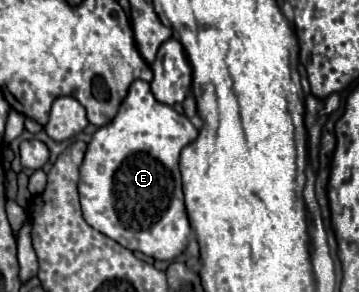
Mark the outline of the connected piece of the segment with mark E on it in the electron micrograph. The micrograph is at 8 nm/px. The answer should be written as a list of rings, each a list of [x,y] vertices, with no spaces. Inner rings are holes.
[[[134,80],[118,114],[94,132],[86,148],[78,182],[84,220],[124,248],[140,250],[156,260],[178,258],[190,234],[178,156],[194,136],[198,130],[184,114],[154,100],[148,82]]]

